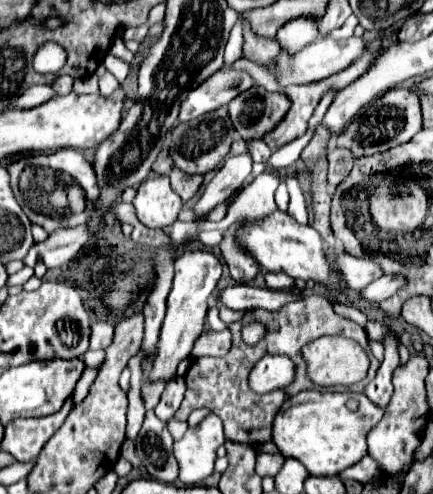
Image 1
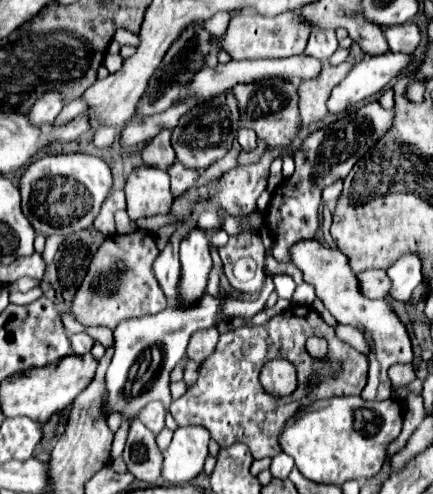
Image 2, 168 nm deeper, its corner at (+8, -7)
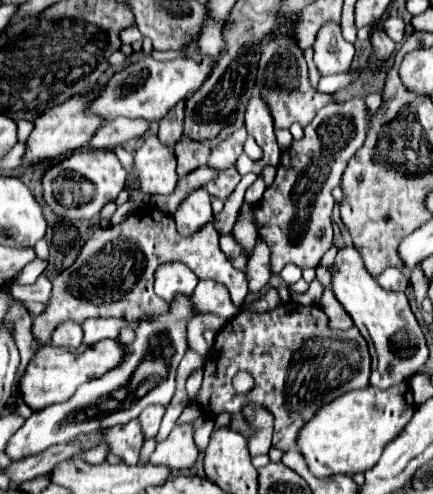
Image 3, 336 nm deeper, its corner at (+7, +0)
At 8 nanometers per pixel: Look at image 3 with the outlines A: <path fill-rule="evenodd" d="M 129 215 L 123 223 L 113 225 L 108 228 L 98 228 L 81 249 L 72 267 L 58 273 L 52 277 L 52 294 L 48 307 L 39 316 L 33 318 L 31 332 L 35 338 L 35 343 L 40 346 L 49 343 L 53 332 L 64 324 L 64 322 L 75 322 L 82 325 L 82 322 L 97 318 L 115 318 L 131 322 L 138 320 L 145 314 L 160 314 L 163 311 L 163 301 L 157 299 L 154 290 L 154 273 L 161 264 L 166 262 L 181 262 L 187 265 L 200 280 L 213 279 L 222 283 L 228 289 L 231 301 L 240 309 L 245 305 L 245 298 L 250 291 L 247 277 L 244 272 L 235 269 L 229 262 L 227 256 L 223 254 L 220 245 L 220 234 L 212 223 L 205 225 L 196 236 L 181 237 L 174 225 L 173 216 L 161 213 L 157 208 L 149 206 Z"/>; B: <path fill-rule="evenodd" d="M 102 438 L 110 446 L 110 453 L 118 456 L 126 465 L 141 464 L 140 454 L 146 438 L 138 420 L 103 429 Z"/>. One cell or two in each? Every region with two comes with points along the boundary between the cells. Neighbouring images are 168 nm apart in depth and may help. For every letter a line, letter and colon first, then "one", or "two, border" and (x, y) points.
A: one
B: one

